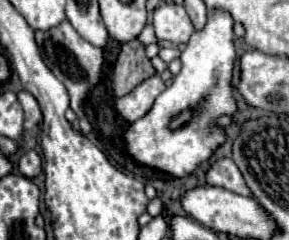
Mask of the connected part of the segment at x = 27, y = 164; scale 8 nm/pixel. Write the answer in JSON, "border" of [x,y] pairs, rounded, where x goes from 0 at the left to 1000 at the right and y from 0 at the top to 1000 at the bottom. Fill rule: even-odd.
{"border":[[[93,629],[73,663],[66,663],[66,721],[114,746],[142,721],[142,654],[121,629]]]}

